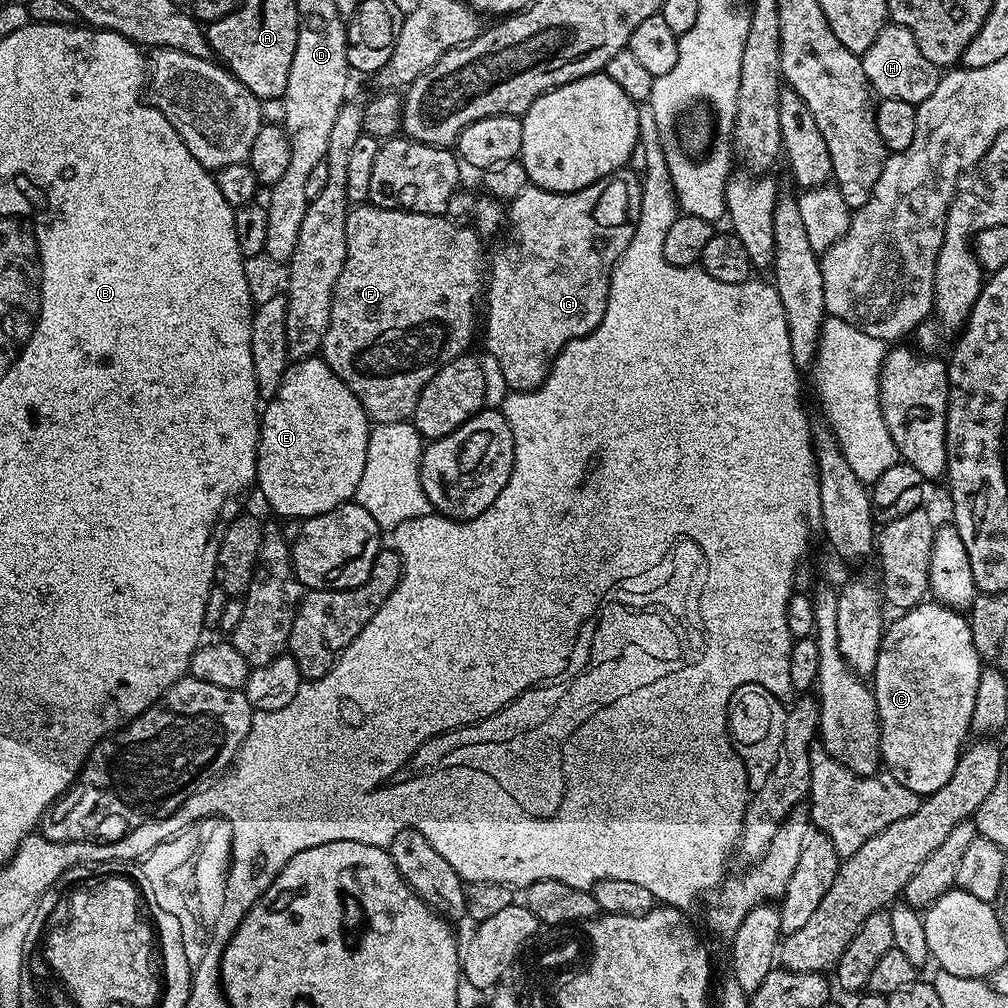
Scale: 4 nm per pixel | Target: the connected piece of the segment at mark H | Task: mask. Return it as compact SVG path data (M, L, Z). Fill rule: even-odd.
M889 23L885 26L878 38L874 38L870 50L862 53L860 61L868 84L877 97L910 102L917 106L926 98L930 98L930 94L934 94L942 75L941 69L930 63L922 54L922 50L918 50L914 34L901 24Z

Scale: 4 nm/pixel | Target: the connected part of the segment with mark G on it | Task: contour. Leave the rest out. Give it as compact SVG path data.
M621 170L618 172L612 172L608 176L603 176L598 182L594 182L590 186L586 186L582 190L578 190L577 192L547 192L544 188L538 188L535 186L529 186L522 190L522 194L518 194L513 198L506 208L506 227L503 229L504 232L504 244L500 244L496 248L496 253L492 256L492 277L487 277L486 280L486 296L488 292L488 317L485 320L482 320L482 328L484 324L484 344L488 347L488 352L492 355L492 360L496 363L496 368L500 371L500 376L505 380L509 385L507 386L511 391L514 392L529 392L531 388L537 388L541 382L548 376L548 370L551 368L552 363L556 360L556 355L564 349L564 347L569 344L572 340L577 340L578 338L582 338L583 336L588 336L591 334L596 327L598 326L598 322L602 322L602 314L606 314L606 302L608 301L608 278L612 275L612 267L618 262L618 258L622 254L622 250L626 250L626 246L630 246L630 238L634 238L634 224L637 218L640 217L640 182L641 177L639 175L636 176L632 172L628 172L629 170Z

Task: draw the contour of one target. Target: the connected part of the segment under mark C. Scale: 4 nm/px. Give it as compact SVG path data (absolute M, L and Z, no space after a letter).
M921 602L897 616L881 635L878 662L870 677L880 719L880 759L906 790L927 798L950 782L950 774L954 774L956 761L969 739L982 662L973 648L967 619L959 611L935 602Z

